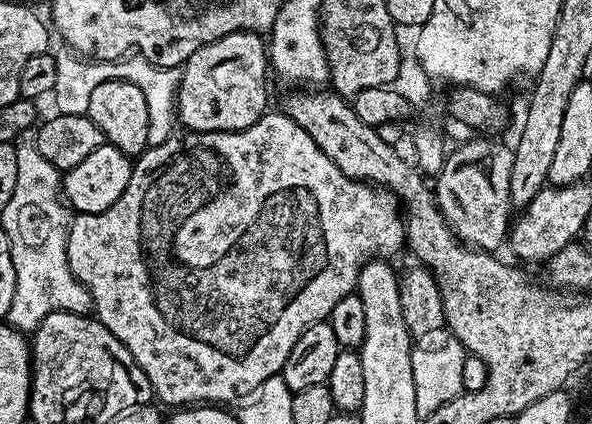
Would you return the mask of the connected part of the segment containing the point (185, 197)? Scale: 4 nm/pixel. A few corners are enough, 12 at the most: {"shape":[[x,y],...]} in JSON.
{"shape":[[287,113],[72,216],[95,318],[229,405],[405,247]]}

